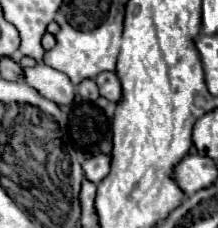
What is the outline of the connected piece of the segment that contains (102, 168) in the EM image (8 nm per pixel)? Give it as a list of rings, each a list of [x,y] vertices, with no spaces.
[[[97,154],[97,156],[87,158],[83,162],[85,180],[89,180],[93,184],[99,184],[109,174],[109,160],[111,160],[111,156],[103,156],[103,154]]]

